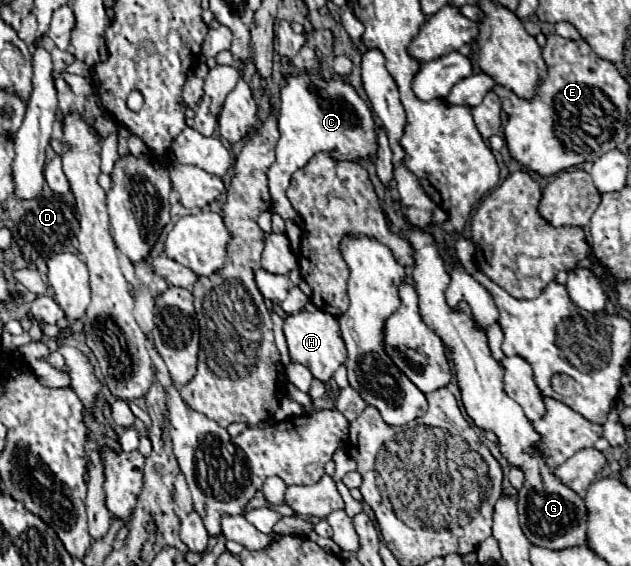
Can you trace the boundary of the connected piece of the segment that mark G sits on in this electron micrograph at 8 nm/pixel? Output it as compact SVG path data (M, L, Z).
M411 228L409 230L409 244L415 250L415 290L419 294L419 310L423 320L429 328L433 328L445 346L451 348L451 358L457 368L457 380L461 388L461 398L465 404L467 414L473 418L473 422L483 428L491 430L499 438L499 446L503 456L517 468L525 472L525 484L517 492L519 502L519 522L521 530L529 538L531 544L541 544L545 548L567 548L567 546L579 546L585 544L587 532L585 532L585 504L583 498L577 496L571 488L565 488L553 476L549 470L545 458L531 448L535 440L539 440L539 434L533 430L531 422L525 418L521 406L513 402L505 392L501 384L501 366L497 360L493 360L487 336L481 332L465 304L461 304L459 312L453 312L445 302L445 288L449 284L449 274L445 270L445 264L433 244L433 238L427 234L427 230Z

